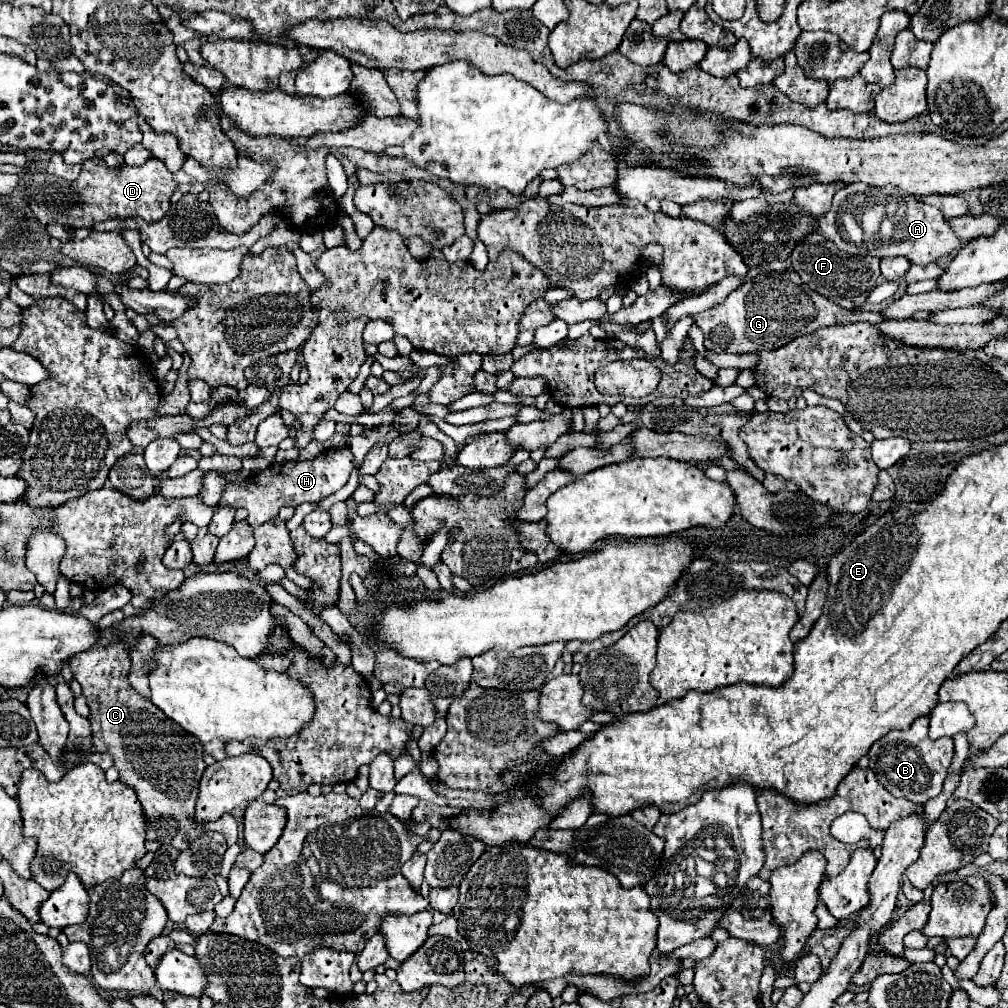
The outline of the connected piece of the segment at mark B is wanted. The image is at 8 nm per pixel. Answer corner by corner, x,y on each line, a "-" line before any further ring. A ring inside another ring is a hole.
914,726
910,730
892,730
888,732
886,736
882,736
868,752
868,760
870,760
870,768
872,772
876,774
876,780
894,796
902,796
902,798
908,798
912,800
914,804
922,806
924,802
928,802
930,798
938,796
940,790
942,790
942,782
948,774
948,768
950,768
950,762
952,762
952,756
954,756
954,742
952,738
938,738
938,740
930,740
930,738
922,738
916,746
914,746

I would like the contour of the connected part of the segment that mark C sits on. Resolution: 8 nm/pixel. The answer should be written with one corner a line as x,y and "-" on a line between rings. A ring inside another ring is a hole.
96,644
96,648
76,654
70,668
88,700
94,752
108,752
120,772
118,780
136,792
146,818
146,840
170,844
178,850
188,848
204,832
194,820
198,784
206,768
204,746
164,716
150,698
136,694
128,682
130,658
124,644
106,644
104,648

